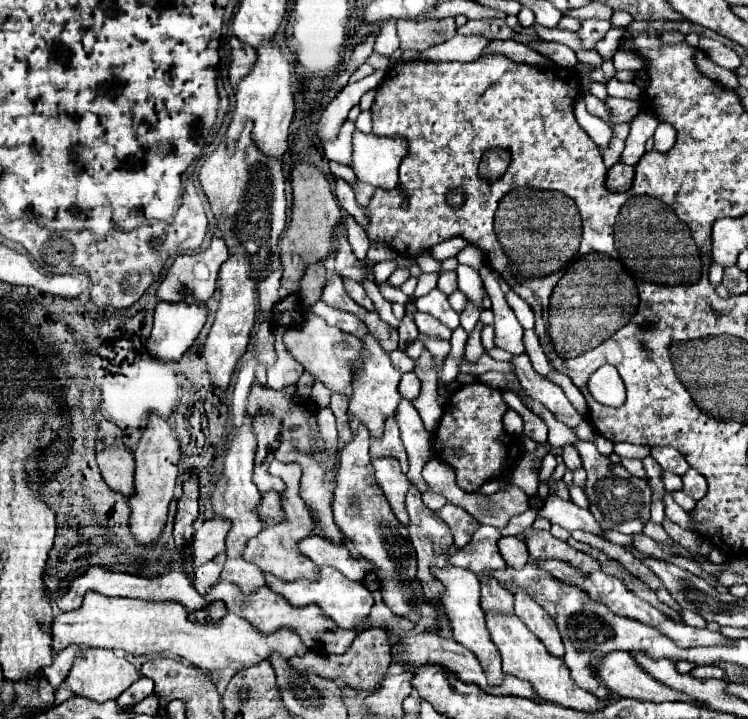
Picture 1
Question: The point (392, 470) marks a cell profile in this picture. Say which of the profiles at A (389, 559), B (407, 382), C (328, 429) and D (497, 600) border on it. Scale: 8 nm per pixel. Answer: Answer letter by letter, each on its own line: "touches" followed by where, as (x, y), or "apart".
A: touches (385, 496)
B: apart
C: apart
D: apart

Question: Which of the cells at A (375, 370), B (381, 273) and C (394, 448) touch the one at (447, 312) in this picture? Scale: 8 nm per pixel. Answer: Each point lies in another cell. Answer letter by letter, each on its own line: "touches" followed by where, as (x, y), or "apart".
A: apart
B: apart
C: apart

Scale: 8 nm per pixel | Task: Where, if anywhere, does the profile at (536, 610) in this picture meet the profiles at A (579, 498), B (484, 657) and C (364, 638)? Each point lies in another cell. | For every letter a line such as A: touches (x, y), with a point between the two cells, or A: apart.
A: apart
B: apart
C: apart

